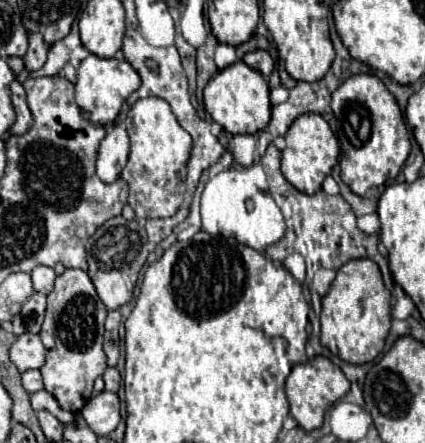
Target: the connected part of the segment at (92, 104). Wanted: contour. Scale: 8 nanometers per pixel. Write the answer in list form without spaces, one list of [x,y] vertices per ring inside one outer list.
[[[90,54],[78,66],[78,82],[76,82],[76,104],[80,110],[90,112],[90,122],[94,126],[110,126],[114,124],[124,100],[140,86],[140,76],[130,68],[126,60],[116,58],[98,58]]]

